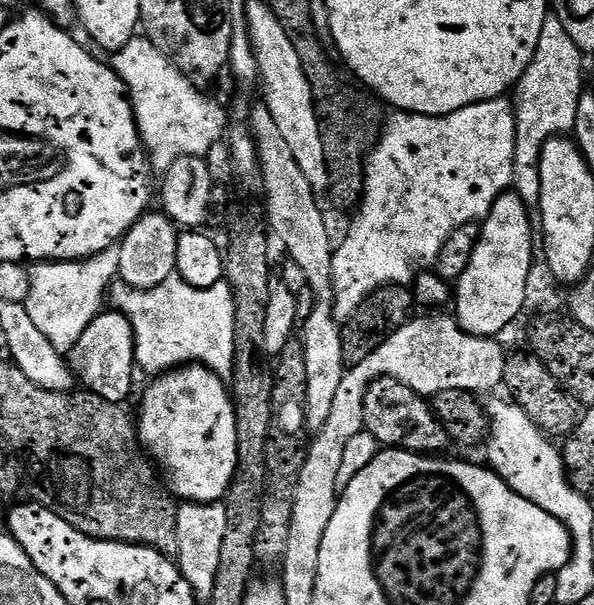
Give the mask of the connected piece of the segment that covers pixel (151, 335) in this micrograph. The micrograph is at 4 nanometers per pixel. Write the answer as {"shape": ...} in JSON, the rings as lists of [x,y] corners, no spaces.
{"shape":[[[113,246],[105,252],[99,252],[97,256],[88,257],[87,260],[40,262],[29,271],[30,292],[26,301],[28,313],[34,326],[38,326],[42,334],[46,334],[50,346],[65,354],[71,351],[86,328],[105,307],[104,295],[108,292],[108,283],[113,279],[112,289],[108,292],[109,298],[112,299],[111,307],[132,323],[135,363],[141,369],[144,367],[146,371],[152,372],[151,374],[163,374],[173,368],[201,364],[202,367],[210,369],[215,376],[231,377],[234,366],[234,298],[228,283],[221,282],[209,288],[195,288],[187,284],[179,274],[173,274],[170,278],[166,278],[166,282],[162,282],[162,286],[154,286],[150,290],[138,290],[117,278],[120,274],[119,257],[119,247]]]}

